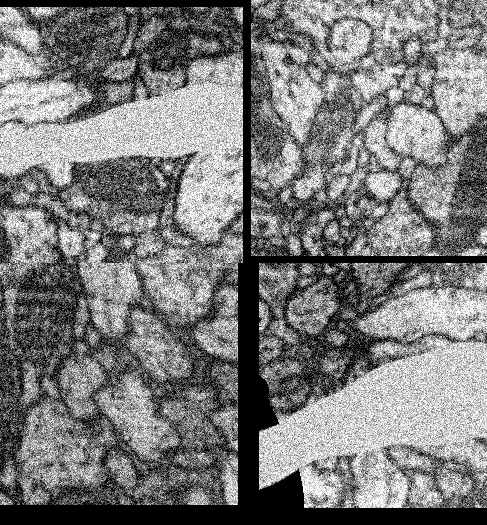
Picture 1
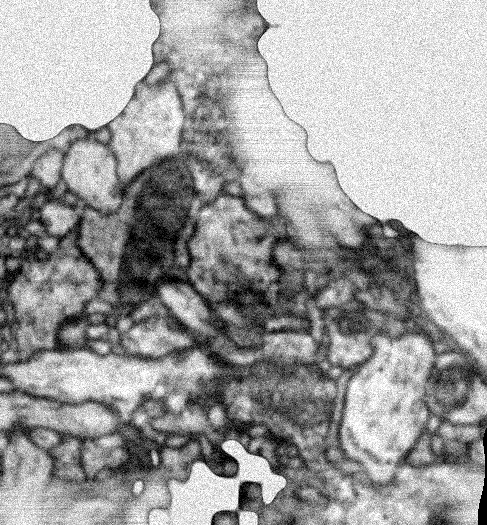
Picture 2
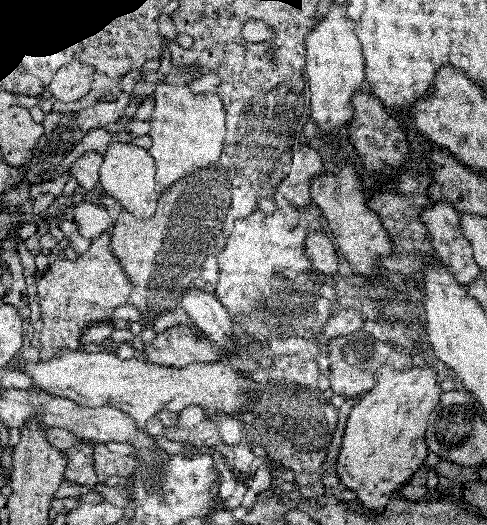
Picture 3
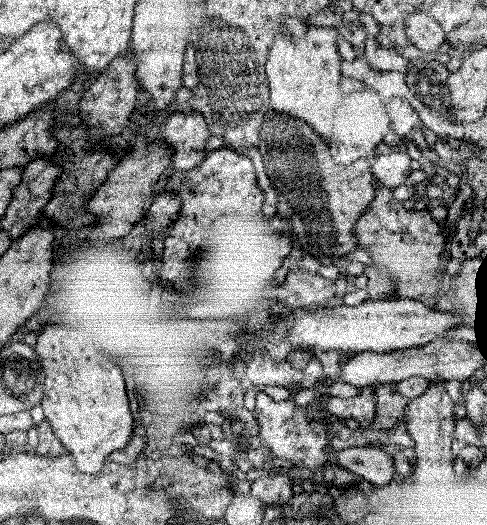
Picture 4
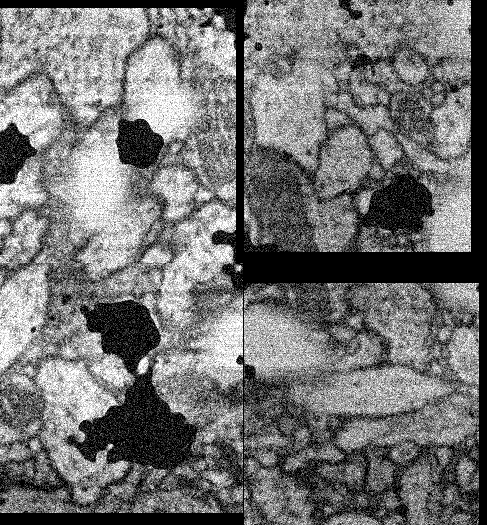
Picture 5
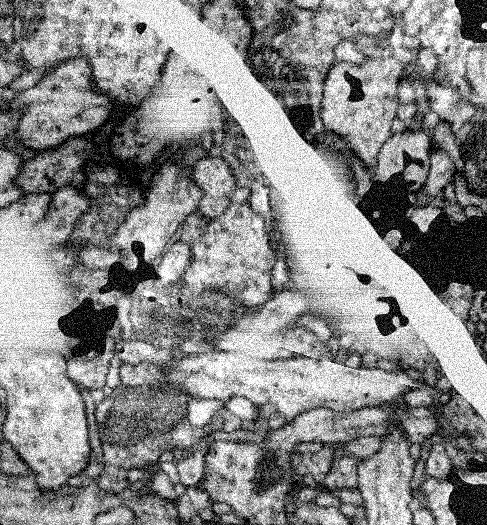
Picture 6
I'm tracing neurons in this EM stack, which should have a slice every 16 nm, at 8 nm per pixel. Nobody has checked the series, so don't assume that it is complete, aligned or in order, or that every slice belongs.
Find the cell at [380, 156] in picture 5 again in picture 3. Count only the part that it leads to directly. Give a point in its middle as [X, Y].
[87, 169]

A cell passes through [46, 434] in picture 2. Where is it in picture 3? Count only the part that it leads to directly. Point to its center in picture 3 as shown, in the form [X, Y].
[61, 439]

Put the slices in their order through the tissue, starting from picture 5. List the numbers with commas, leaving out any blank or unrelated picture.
5, 4, 2, 3, 6, 1

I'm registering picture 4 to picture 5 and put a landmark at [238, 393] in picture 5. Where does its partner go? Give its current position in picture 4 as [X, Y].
[241, 361]

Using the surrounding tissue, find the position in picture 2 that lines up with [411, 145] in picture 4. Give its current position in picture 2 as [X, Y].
[40, 196]

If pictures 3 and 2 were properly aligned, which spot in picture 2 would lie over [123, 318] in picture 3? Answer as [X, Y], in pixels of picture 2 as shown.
[98, 312]

